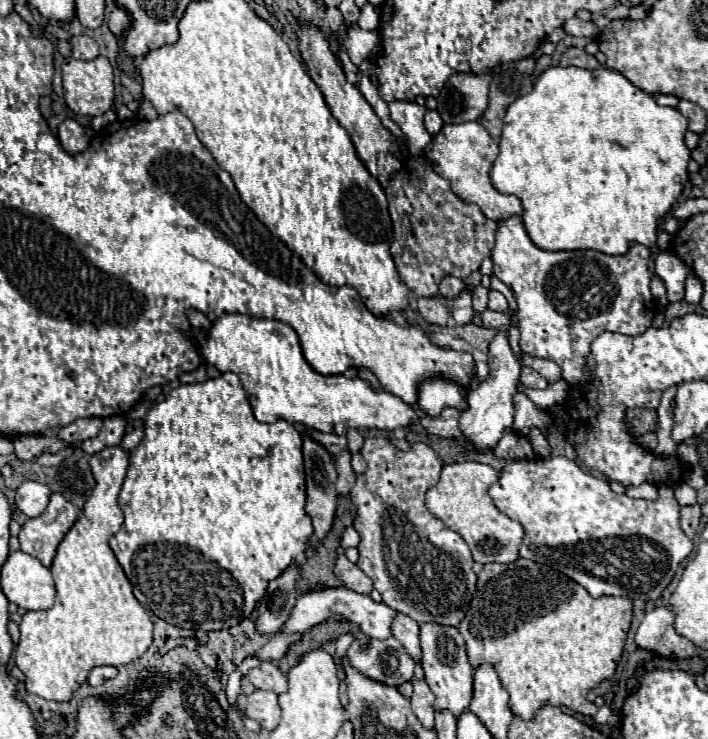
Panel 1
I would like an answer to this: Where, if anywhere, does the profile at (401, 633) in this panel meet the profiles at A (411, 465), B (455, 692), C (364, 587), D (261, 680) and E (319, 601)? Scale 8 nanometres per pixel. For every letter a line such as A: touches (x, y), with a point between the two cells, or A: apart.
A: touches (409, 617)
B: touches (420, 643)
C: apart
D: apart
E: touches (392, 623)

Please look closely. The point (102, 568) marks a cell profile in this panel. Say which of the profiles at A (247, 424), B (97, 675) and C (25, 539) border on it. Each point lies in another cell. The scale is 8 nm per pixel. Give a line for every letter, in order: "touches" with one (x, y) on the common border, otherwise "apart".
A: touches (117, 532)
B: touches (101, 665)
C: touches (62, 539)

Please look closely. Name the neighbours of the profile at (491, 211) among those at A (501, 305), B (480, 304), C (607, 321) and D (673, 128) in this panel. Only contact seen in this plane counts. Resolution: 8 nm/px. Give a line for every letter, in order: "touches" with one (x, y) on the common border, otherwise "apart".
A: apart
B: apart
C: touches (508, 217)
D: touches (498, 189)

